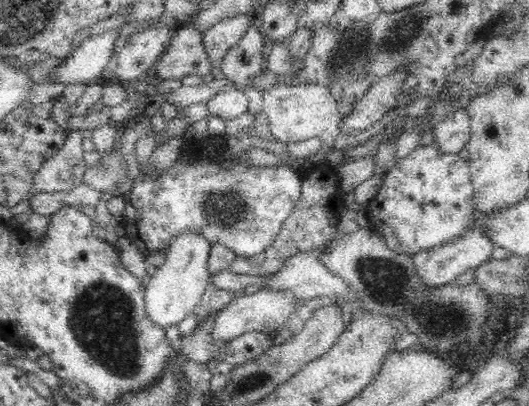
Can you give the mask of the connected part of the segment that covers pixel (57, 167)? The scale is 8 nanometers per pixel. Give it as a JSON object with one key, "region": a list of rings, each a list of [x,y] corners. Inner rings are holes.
{"region":[[[81,129],[69,130],[63,147],[55,155],[47,158],[41,169],[35,173],[31,196],[39,192],[70,190],[82,183],[87,165],[83,160],[81,141],[87,133],[80,133],[79,130]]]}

